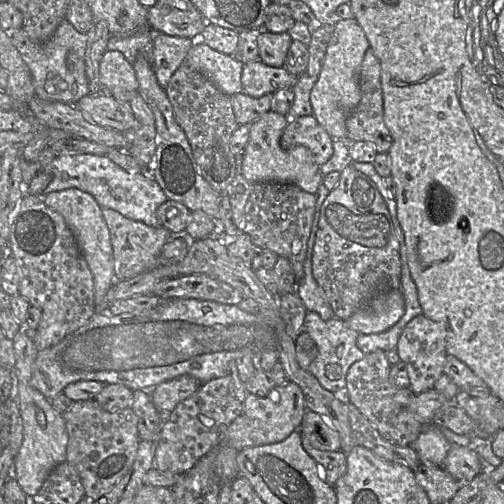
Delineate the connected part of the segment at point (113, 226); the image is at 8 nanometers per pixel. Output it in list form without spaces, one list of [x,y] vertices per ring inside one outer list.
[[[101,208],[101,213],[110,234],[115,281],[119,282],[134,278],[165,262],[161,261],[161,250],[172,238],[172,234],[165,227],[148,226],[143,222],[128,219],[109,208]]]

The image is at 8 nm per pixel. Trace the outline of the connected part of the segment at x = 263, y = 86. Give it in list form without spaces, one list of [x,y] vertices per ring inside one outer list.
[[[261,60],[244,64],[241,83],[243,93],[259,98],[266,94],[274,94],[285,88],[293,88],[298,76],[289,73],[284,67],[273,67]]]

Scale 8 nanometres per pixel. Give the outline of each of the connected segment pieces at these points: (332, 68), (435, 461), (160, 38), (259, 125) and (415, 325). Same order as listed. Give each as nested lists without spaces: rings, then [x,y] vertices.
[[[334,19],[334,29],[325,58],[311,93],[310,103],[318,123],[334,140],[347,141],[346,119],[361,100],[359,72],[366,51],[370,47],[368,38],[357,20]]]
[[[430,423],[411,445],[416,451],[420,463],[442,467],[451,443],[443,435],[440,427]]]
[[[162,32],[154,33],[152,65],[162,88],[167,87],[172,75],[184,63],[195,41]]]
[[[270,110],[251,124],[249,141],[243,152],[241,173],[251,183],[292,183],[308,193],[316,194],[324,176],[312,152],[302,145],[290,150],[281,147],[280,140],[289,120],[287,116]]]
[[[418,315],[404,327],[398,343],[397,353],[400,361],[407,367],[410,380],[409,388],[414,394],[420,394],[433,388],[436,380],[444,373],[446,362],[446,329],[442,323]]]

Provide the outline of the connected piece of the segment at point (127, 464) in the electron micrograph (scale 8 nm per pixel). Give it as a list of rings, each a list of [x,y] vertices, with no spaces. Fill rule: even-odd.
[[[95,400],[73,401],[63,413],[68,434],[66,461],[77,470],[85,498],[97,500],[131,468],[140,442],[137,416],[131,408],[103,409]]]

